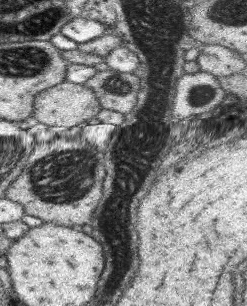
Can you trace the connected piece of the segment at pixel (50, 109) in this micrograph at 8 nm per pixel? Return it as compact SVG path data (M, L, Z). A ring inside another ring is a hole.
M63 81L34 96L31 116L47 126L71 128L95 117L99 109L99 101L87 85Z

